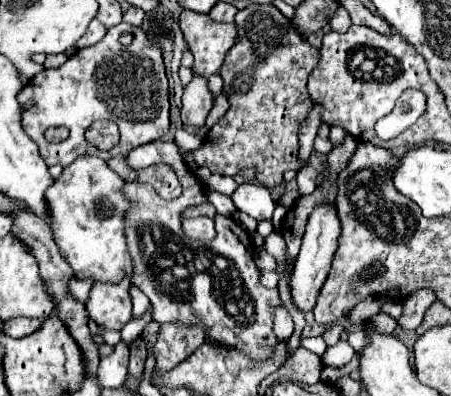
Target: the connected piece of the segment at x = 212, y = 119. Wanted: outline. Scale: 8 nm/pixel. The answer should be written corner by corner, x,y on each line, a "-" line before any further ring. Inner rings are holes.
219,94
217,98
215,98
215,104
213,104
213,110
209,112
209,116
207,116
207,128
213,128
213,124
227,112
227,108
229,108
229,102
225,100
225,94

